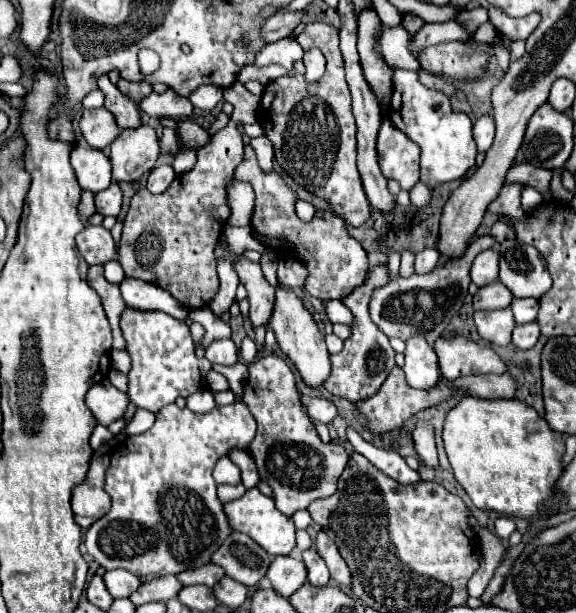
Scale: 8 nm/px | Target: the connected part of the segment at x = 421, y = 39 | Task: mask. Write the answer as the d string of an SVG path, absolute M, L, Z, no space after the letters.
M449 20L443 24L425 24L423 30L415 36L411 42L411 52L417 56L417 50L421 46L431 46L439 42L451 42L451 40L469 40L471 32L463 28L463 24Z

